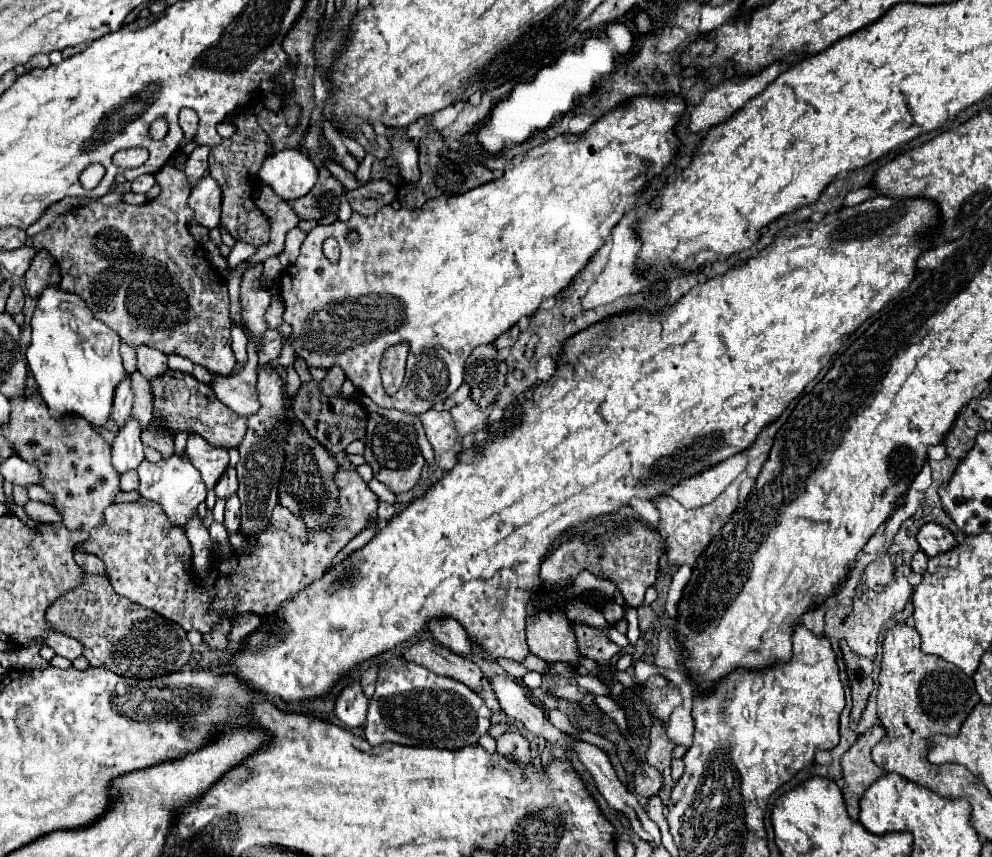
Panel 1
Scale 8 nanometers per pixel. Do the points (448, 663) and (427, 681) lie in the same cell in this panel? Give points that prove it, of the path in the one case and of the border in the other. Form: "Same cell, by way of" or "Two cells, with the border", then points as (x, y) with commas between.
Two cells, with the border (404, 657), (405, 660), (428, 668), (430, 671), (433, 671), (433, 674), (461, 681), (465, 686), (472, 688), (473, 692), (481, 696), (485, 704)

